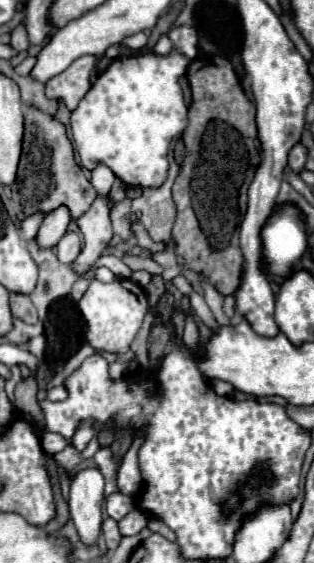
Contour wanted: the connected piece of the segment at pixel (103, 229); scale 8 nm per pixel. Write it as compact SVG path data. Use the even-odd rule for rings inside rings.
M97 197L89 211L75 219L75 223L85 237L85 245L79 257L71 263L71 269L77 273L77 277L83 277L85 273L89 273L89 269L95 265L95 261L101 257L101 253L107 249L107 243L113 237L107 199Z

